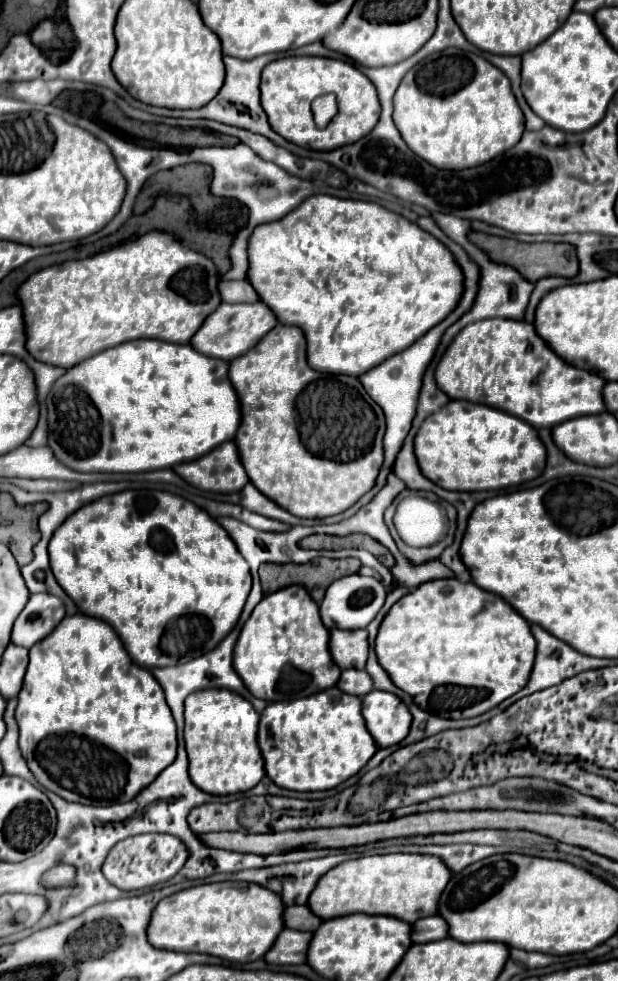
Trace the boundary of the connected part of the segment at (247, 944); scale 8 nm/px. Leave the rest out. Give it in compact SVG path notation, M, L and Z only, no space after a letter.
M216 882L180 890L152 910L152 922L148 924L148 942L154 948L174 952L200 952L228 962L254 962L268 952L280 926L282 902L270 890L244 882Z

